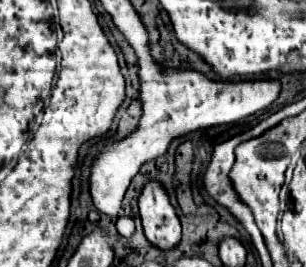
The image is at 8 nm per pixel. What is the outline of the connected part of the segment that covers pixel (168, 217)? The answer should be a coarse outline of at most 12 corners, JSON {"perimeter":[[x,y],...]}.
{"perimeter":[[150,179],[138,197],[146,239],[180,241],[180,219],[164,185]]}

